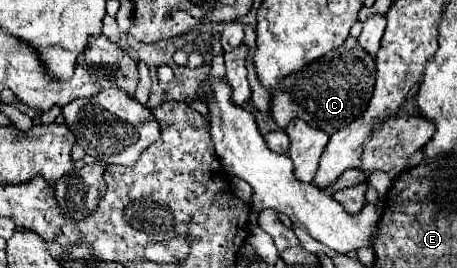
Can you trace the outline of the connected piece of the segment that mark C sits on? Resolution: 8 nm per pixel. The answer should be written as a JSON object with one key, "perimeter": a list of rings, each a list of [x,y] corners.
{"perimeter":[[[330,51],[322,59],[306,65],[302,71],[282,81],[282,91],[276,91],[272,95],[270,115],[280,129],[286,129],[286,125],[298,117],[308,125],[318,127],[324,133],[332,135],[364,113],[372,97],[372,89],[376,81],[374,77],[376,77],[376,67],[370,55],[350,57],[346,61],[338,51]]]}

